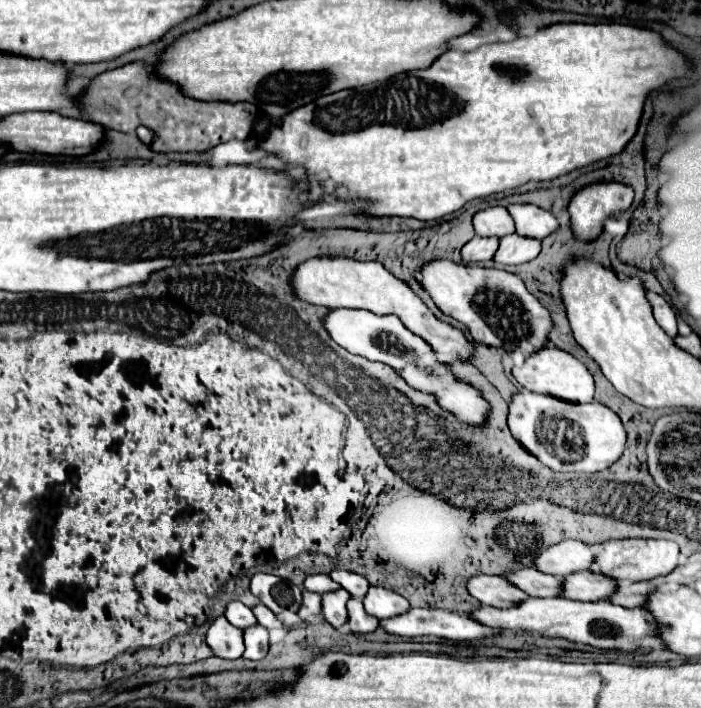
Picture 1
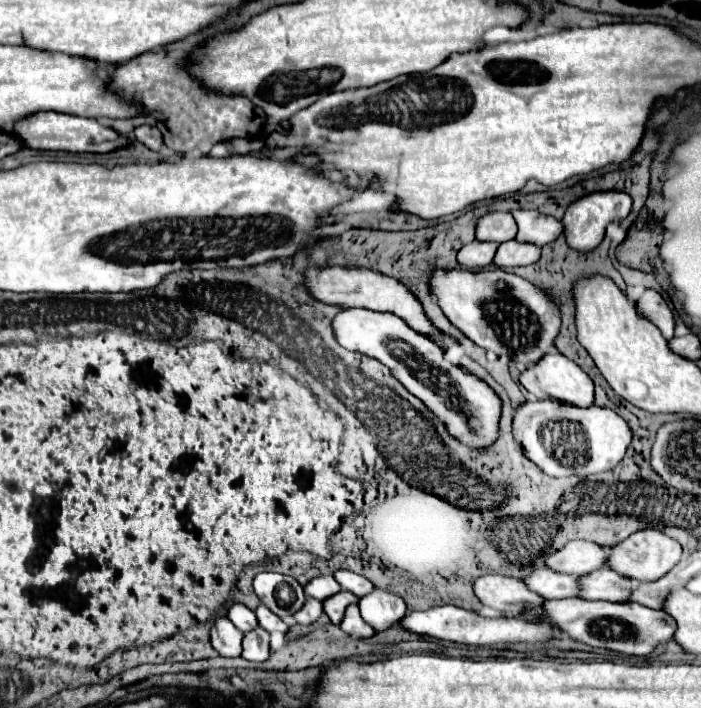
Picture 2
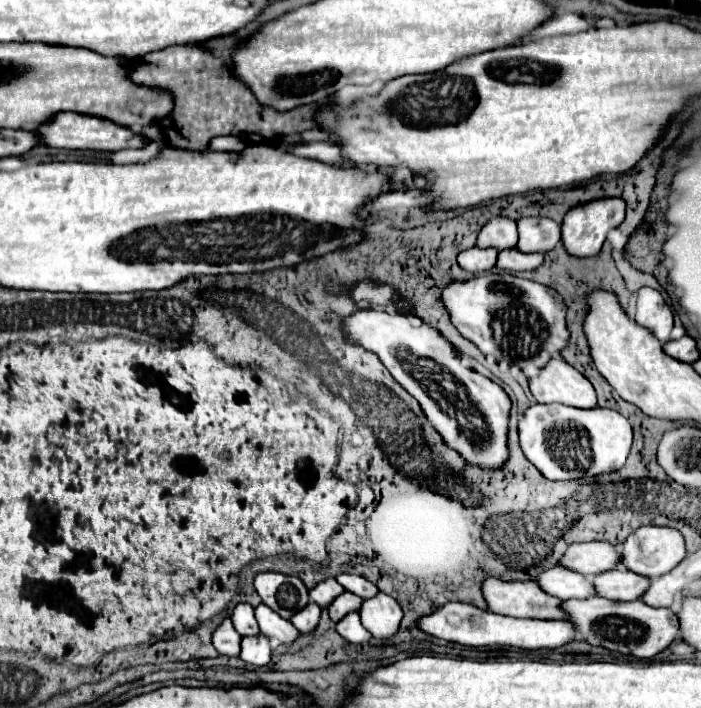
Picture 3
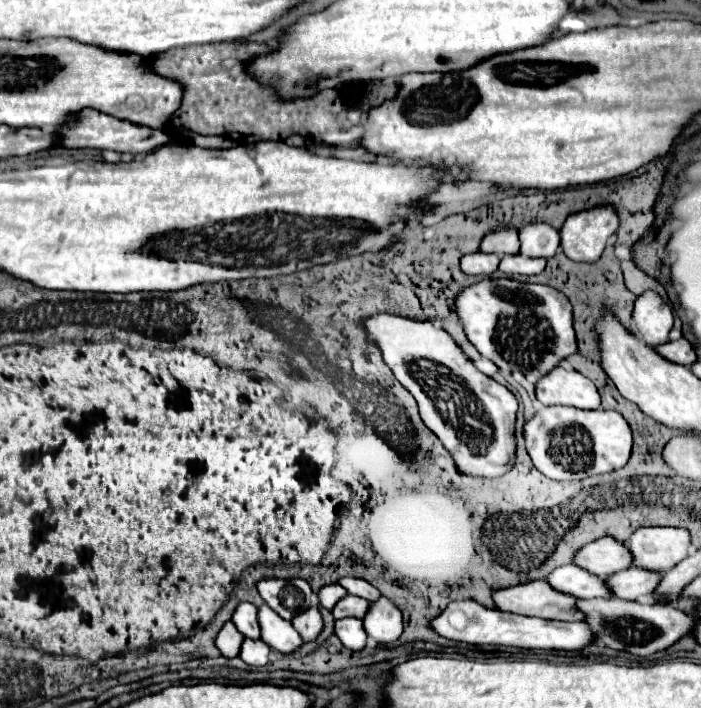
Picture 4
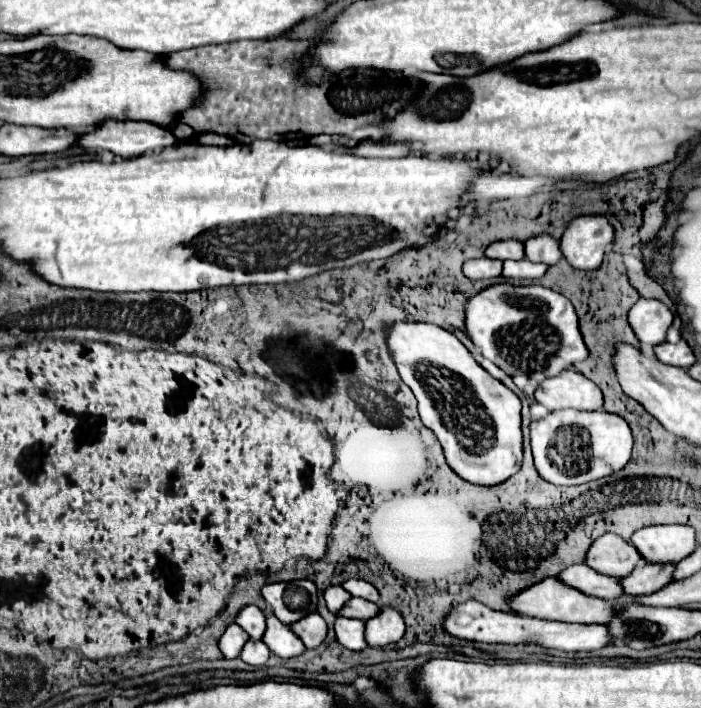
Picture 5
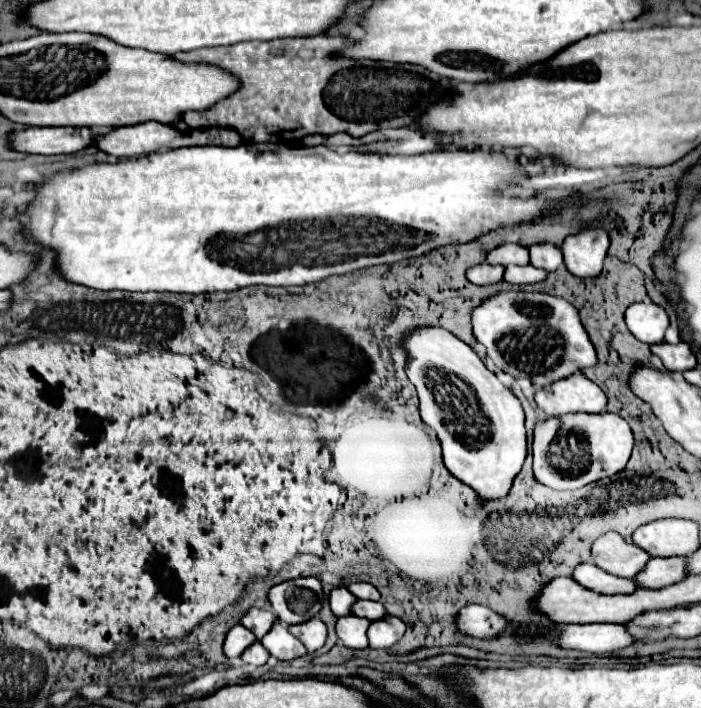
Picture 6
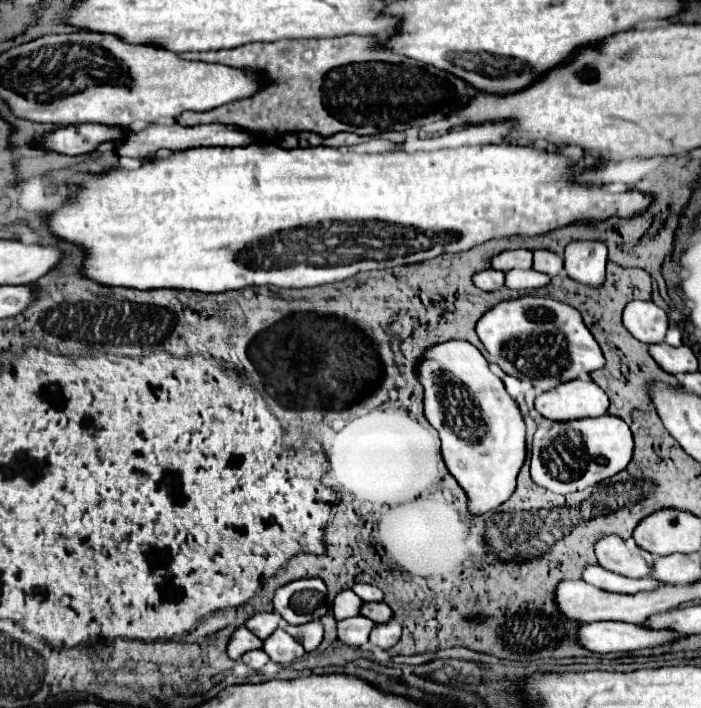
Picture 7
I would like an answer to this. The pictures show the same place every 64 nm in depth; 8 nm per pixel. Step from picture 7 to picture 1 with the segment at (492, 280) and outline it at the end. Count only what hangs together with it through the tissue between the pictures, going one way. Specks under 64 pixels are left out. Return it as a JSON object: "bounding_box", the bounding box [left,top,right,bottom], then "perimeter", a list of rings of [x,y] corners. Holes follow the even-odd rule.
{"bounding_box":[462,236,498,262],"perimeter":[[[474,236],[470,242],[462,248],[464,262],[488,262],[494,258],[498,250],[498,238],[496,236]]]}

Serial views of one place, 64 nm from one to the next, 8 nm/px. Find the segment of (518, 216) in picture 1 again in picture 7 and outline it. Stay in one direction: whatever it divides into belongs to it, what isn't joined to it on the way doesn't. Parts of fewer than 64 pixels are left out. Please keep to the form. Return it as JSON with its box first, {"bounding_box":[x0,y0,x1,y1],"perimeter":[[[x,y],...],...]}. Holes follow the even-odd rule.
{"bounding_box":[534,250,562,276],"perimeter":[[[534,250],[534,270],[544,272],[548,276],[556,276],[562,272],[562,256],[552,250]]]}

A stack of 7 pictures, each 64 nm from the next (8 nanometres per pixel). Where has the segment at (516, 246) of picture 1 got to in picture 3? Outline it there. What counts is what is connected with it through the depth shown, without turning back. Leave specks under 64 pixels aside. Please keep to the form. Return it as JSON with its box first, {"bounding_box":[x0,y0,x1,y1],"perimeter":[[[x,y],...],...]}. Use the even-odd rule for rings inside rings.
{"bounding_box":[496,248,544,272],"perimeter":[[[506,248],[502,252],[498,252],[498,262],[496,262],[496,268],[500,270],[512,270],[512,272],[518,272],[518,270],[532,270],[532,268],[538,268],[542,264],[544,256],[540,252],[520,252],[518,248]]]}

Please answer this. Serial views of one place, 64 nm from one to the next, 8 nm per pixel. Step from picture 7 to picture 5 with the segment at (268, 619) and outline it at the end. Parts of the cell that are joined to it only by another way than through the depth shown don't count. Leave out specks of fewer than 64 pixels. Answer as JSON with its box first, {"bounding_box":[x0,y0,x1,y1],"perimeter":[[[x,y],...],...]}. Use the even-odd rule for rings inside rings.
{"bounding_box":[236,604,266,640],"perimeter":[[[248,604],[238,612],[236,624],[240,628],[244,628],[244,632],[248,632],[248,636],[252,640],[260,640],[262,634],[264,634],[264,628],[266,628],[266,618],[264,618],[264,612],[258,606]]]}

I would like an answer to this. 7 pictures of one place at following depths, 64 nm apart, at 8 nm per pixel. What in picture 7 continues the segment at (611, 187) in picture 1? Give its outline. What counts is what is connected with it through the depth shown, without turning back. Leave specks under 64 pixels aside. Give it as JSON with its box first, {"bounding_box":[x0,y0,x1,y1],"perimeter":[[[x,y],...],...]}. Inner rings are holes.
{"bounding_box":[564,240,606,286],"perimeter":[[[574,240],[564,250],[566,274],[582,284],[596,286],[606,274],[606,244],[602,240]]]}

